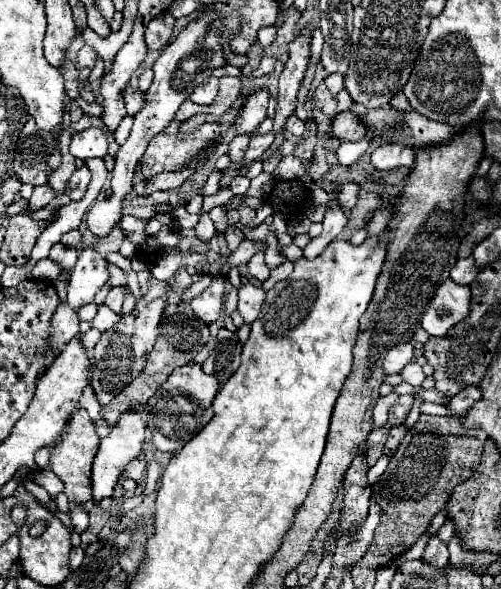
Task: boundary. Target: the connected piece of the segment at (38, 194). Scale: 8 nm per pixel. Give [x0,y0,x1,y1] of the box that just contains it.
[29,185,55,211]

